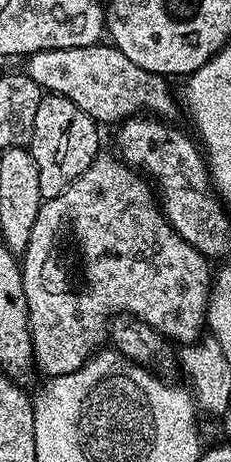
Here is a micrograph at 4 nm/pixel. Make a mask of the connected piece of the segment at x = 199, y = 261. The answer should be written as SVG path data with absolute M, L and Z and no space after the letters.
M100 154L92 162L92 166L88 166L88 170L84 170L84 174L80 174L80 178L76 178L71 184L60 193L56 198L51 200L43 200L40 206L40 214L36 214L36 222L32 225L32 238L28 238L26 243L26 251L21 253L20 267L22 269L22 281L24 282L24 298L28 302L28 318L30 319L30 333L32 334L32 346L34 347L34 362L38 370L42 370L43 377L49 378L52 376L63 376L64 374L72 374L76 370L80 370L85 364L90 361L90 357L95 352L99 351L107 343L108 329L110 327L110 321L113 317L121 317L125 314L127 317L134 317L137 320L147 324L148 326L155 328L162 337L165 337L167 341L175 342L179 340L179 345L189 346L199 339L203 335L206 325L206 307L209 304L210 286L212 281L212 267L210 268L211 261L207 257L201 256L195 248L188 246L188 242L184 242L184 238L180 238L180 234L176 234L176 230L168 221L166 221L166 215L163 214L160 201L156 195L155 189L152 187L151 181L147 179L143 173L135 170L125 159L119 158L117 155Z

